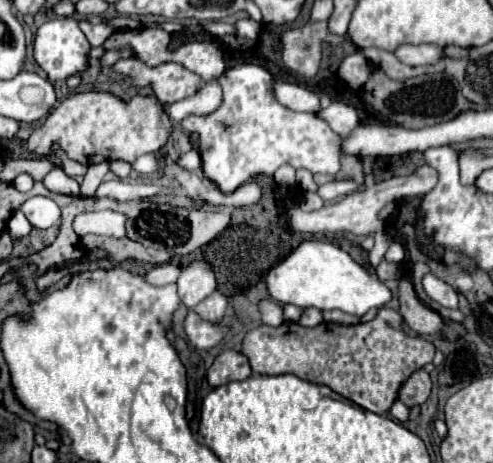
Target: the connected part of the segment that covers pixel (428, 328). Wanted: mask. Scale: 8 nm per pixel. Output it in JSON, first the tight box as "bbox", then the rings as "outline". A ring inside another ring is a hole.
{"bbox":[399,278,443,336],"outline":[[[401,278],[399,282],[399,302],[401,302],[401,316],[405,324],[417,332],[419,336],[435,336],[443,328],[443,318],[427,308],[415,294],[413,284],[409,278]]]}

